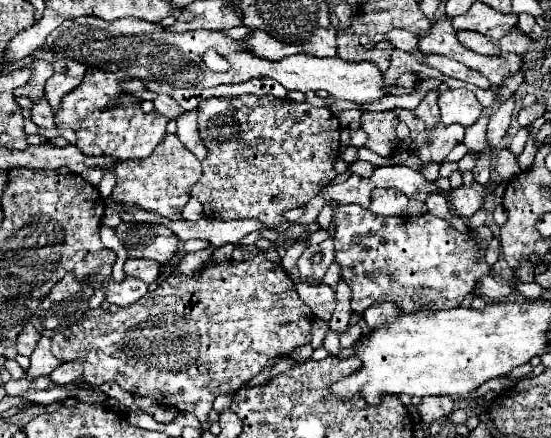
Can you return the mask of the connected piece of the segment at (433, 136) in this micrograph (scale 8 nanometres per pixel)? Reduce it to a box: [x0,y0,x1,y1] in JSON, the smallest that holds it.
[410,125,464,163]

